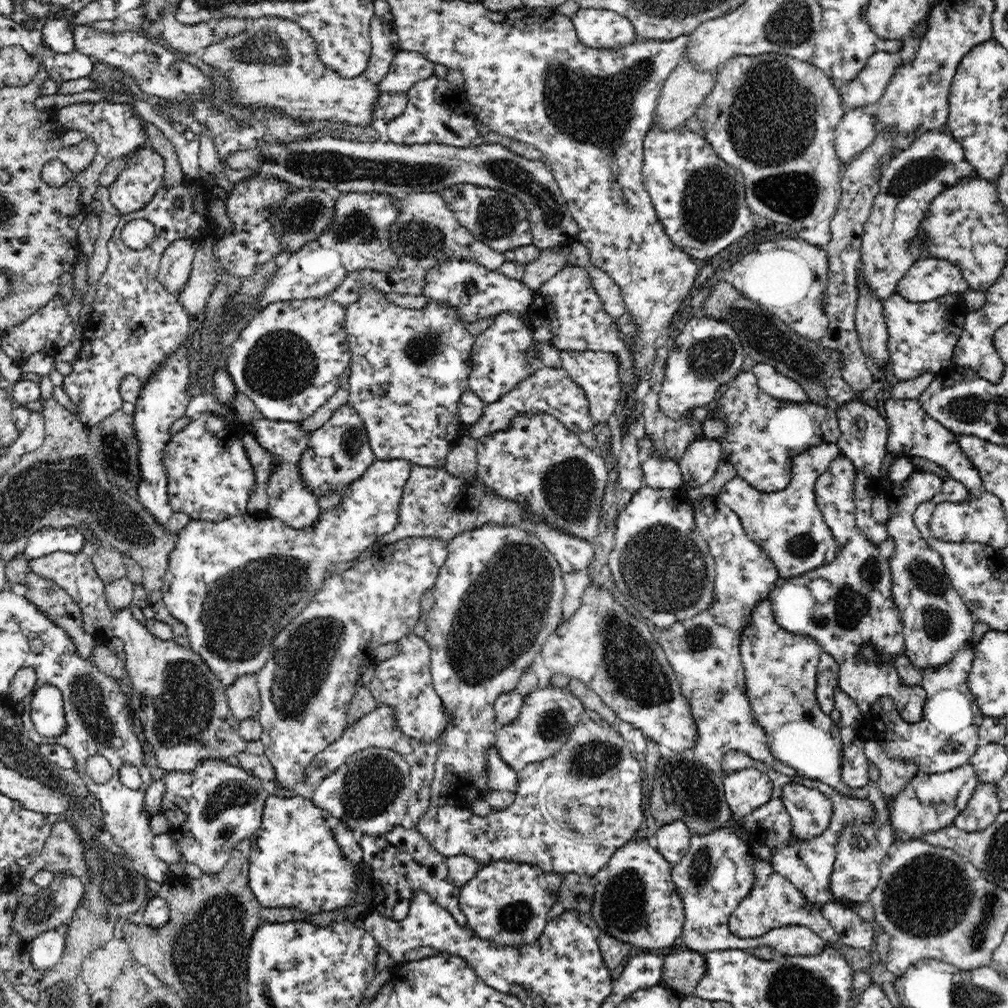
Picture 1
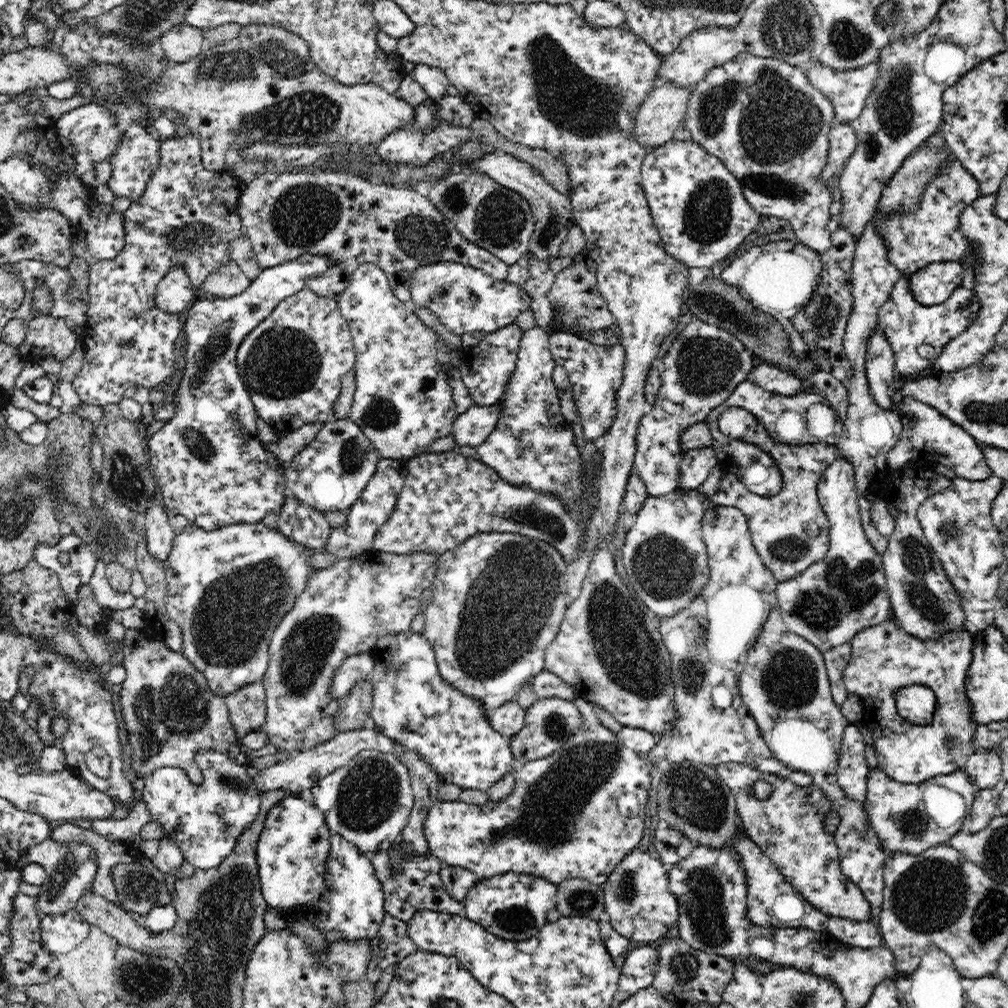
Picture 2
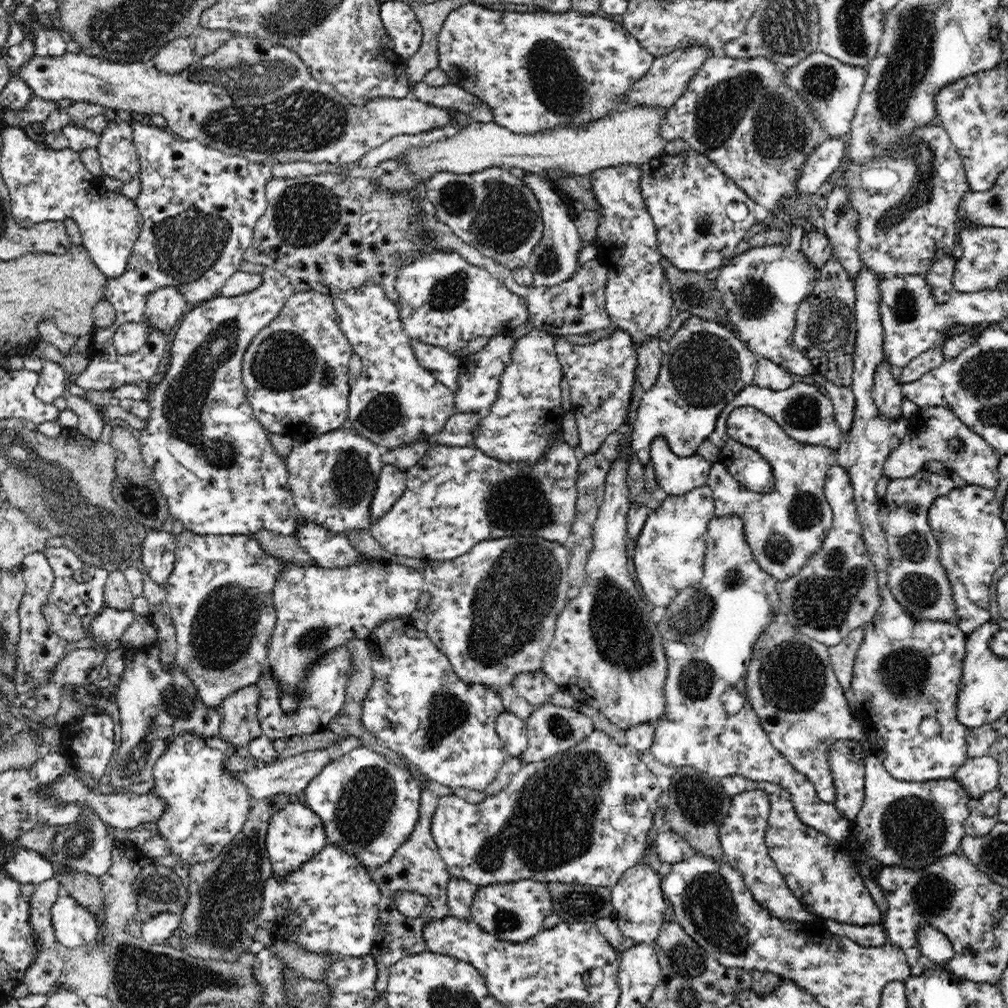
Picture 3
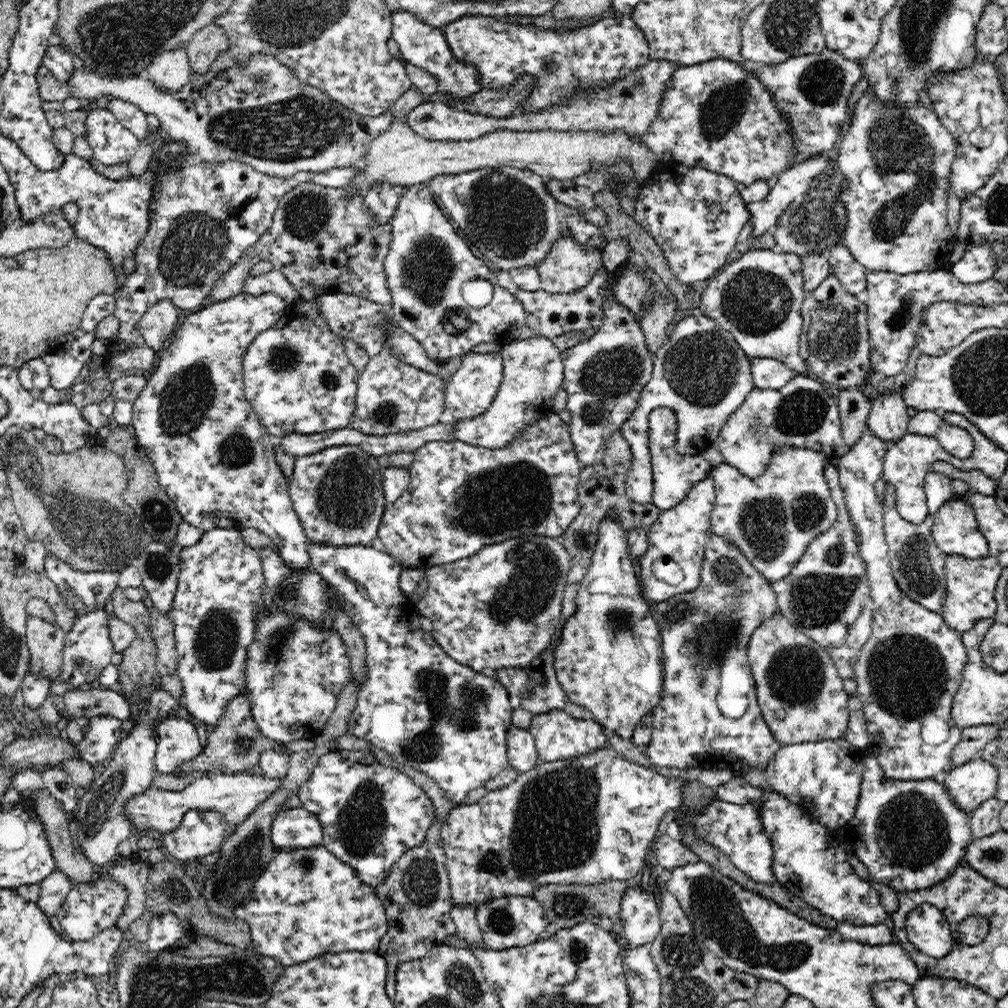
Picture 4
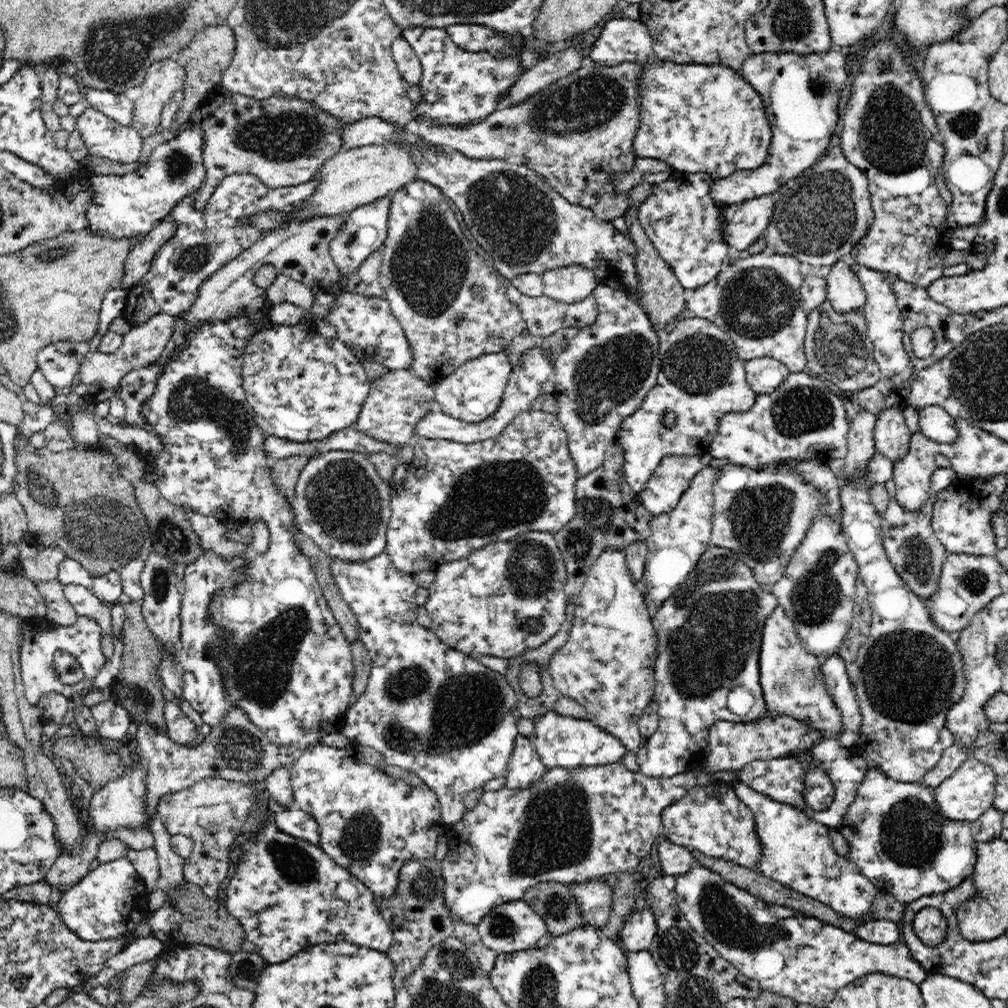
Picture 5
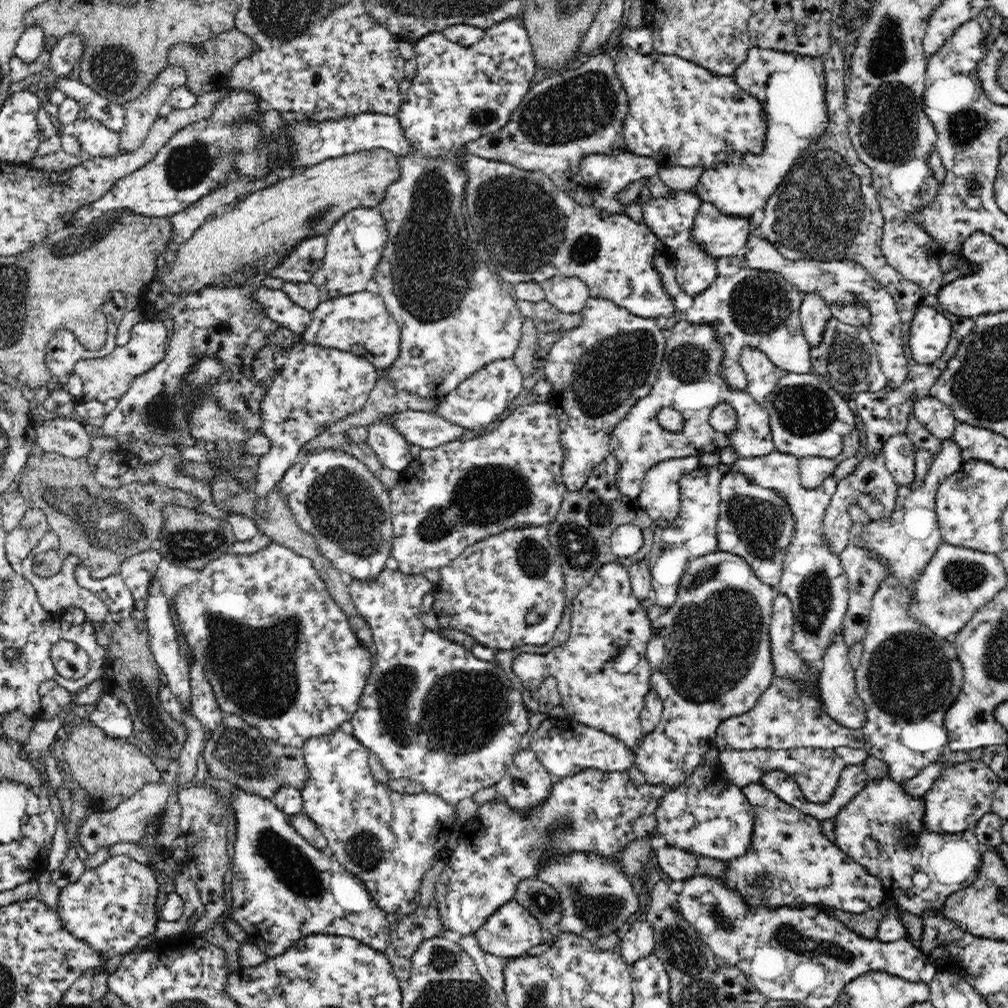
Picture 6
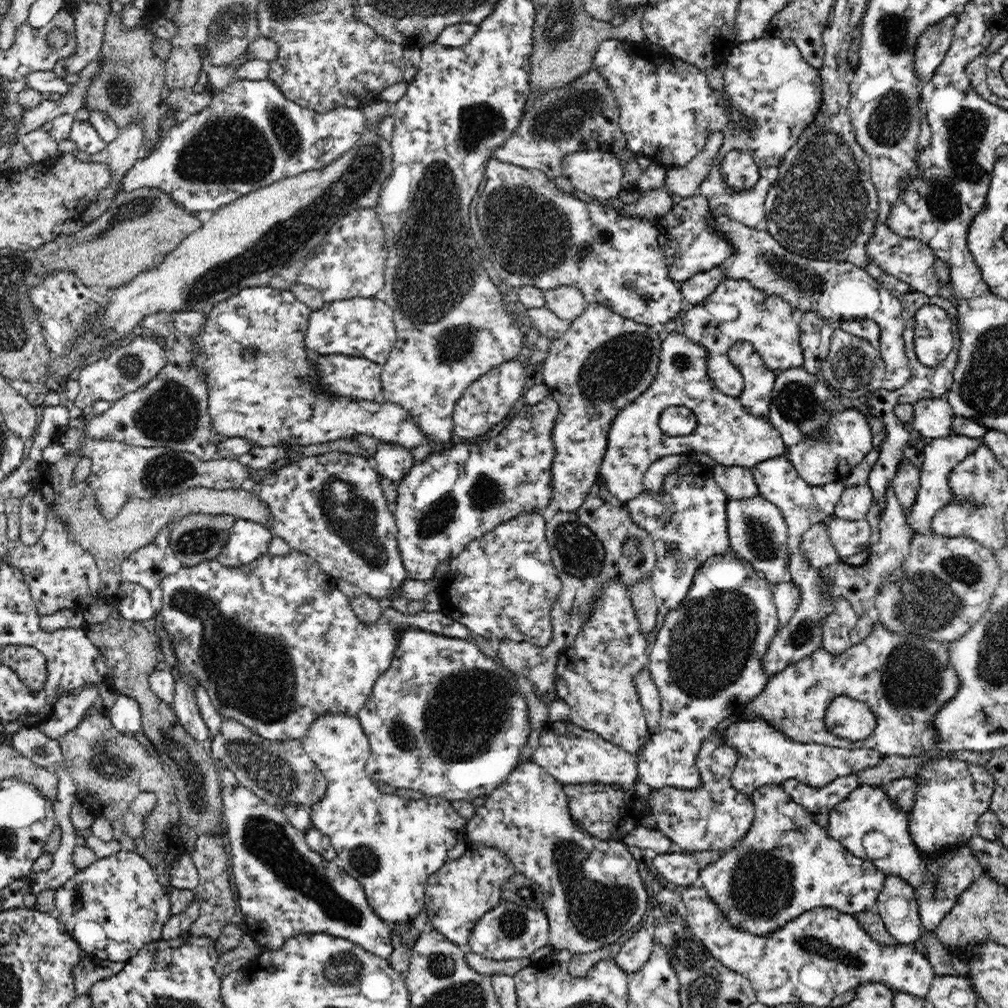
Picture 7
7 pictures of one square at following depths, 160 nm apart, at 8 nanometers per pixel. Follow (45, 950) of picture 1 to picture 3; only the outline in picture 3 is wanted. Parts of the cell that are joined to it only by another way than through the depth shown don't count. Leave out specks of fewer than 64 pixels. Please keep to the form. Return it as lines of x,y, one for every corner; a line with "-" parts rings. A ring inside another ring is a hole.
66,892
61,893
52,906
52,927
56,941
67,950
84,949
85,945
103,935
101,924
97,922
94,914

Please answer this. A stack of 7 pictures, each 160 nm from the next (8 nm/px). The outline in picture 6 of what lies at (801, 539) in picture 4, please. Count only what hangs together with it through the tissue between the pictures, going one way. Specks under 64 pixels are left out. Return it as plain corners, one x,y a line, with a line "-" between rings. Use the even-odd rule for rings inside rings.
731,470
723,474
719,482
720,510
717,520
717,547
720,551
731,552
741,556
750,565
754,579
760,579
764,584
773,588
780,582
783,574
783,561
786,548
790,544
792,532
794,532
794,515
790,514
783,496
770,488
762,488
751,482
738,472

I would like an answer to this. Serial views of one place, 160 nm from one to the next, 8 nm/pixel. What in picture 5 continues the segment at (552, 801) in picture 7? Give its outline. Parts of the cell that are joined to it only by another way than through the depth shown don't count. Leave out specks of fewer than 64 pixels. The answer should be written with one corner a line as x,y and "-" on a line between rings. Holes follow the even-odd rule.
518,733
505,775
505,786
514,790
532,787
534,783
541,780
547,770
532,740
-
602,876
570,884
570,895
578,903
583,925
602,929
608,923
612,910
612,889

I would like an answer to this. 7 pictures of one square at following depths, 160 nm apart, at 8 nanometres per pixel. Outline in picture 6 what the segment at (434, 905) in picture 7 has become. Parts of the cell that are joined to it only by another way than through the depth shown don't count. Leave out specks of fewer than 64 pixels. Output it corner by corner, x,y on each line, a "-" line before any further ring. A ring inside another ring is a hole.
589,768
577,775
556,779
550,800
546,800
542,808
534,808
530,816
518,816
518,812
510,812
506,804
496,803
494,799
479,804
477,813
464,824
463,842
454,848
435,883
434,905
443,929
460,932
462,936
474,935
494,912
514,899
520,880
538,877
538,864
542,864
550,852
574,852
574,848
578,848
578,852
602,852
606,858
618,856
620,859
630,842
658,833
654,814
660,798
671,788
664,784
637,784
626,771
602,772

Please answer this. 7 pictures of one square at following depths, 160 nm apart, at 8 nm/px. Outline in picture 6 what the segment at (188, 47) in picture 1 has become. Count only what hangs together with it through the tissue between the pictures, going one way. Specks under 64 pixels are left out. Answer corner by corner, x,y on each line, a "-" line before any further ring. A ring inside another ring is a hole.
168,65
157,75
156,80
138,98
125,106
125,123
120,135
120,154
136,150
158,117
160,106
167,102
172,91
186,85
187,74
181,66

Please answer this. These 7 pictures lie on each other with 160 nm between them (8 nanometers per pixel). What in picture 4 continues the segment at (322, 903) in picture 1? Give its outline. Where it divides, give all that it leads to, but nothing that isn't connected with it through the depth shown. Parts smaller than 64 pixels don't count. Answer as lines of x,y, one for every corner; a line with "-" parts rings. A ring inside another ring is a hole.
302,807
276,813
271,826
273,848
316,848
323,840
322,823

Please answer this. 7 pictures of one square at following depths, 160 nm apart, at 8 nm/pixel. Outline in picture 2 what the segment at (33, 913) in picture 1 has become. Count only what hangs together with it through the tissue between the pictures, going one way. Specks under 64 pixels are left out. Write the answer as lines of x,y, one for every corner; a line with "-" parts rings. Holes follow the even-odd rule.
52,836
36,844
18,860
18,868
28,863
38,863
45,868
47,880
40,886
37,895
36,913
38,919
44,919
51,913
66,913
77,908
76,902
84,892
90,890
97,875
97,860
93,858
93,850
83,842
58,842

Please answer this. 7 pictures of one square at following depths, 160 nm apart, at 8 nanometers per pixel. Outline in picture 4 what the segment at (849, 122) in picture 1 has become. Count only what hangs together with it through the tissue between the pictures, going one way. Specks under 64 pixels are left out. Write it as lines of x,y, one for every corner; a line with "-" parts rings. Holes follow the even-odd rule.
833,154
814,155
813,158
788,166
772,183
764,200
746,204
754,228
752,237
766,233
776,224
790,204
800,200
810,186
810,180
814,180
814,176
826,170
831,155

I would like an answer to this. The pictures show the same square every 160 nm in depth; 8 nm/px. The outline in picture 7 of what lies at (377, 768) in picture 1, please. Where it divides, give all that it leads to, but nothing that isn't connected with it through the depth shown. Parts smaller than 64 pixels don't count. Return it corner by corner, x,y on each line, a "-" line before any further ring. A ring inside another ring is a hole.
319,714
302,736
301,743
327,780
322,800
308,810
313,826
330,837
337,862
365,888
368,904
379,919
387,925
410,923
425,908
425,890
429,876
446,864
448,850
466,834
467,820
456,812
449,800
440,797
424,796
414,800
398,797
395,793
382,793
376,782
364,771
366,760
370,756
370,745
357,715

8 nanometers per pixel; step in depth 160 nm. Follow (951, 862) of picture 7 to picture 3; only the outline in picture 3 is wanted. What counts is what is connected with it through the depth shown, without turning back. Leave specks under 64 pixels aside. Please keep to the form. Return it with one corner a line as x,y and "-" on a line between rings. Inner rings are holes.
867,755
864,762
865,797
861,809
852,820
852,834
858,848
866,851
871,861
878,862
883,867
902,866
908,870
921,870
941,856
958,852
962,837
966,835
965,820
970,814
966,803
971,799
958,781
954,781
953,777
933,781
896,780
878,757

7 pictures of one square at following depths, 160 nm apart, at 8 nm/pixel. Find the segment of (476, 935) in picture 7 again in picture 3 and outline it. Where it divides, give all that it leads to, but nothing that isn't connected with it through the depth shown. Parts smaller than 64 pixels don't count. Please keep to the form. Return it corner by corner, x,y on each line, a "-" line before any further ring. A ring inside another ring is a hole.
530,879
479,887
474,893
471,906
471,919
482,928
482,931
514,944
526,942
537,936
543,930
544,919
553,912
547,883

